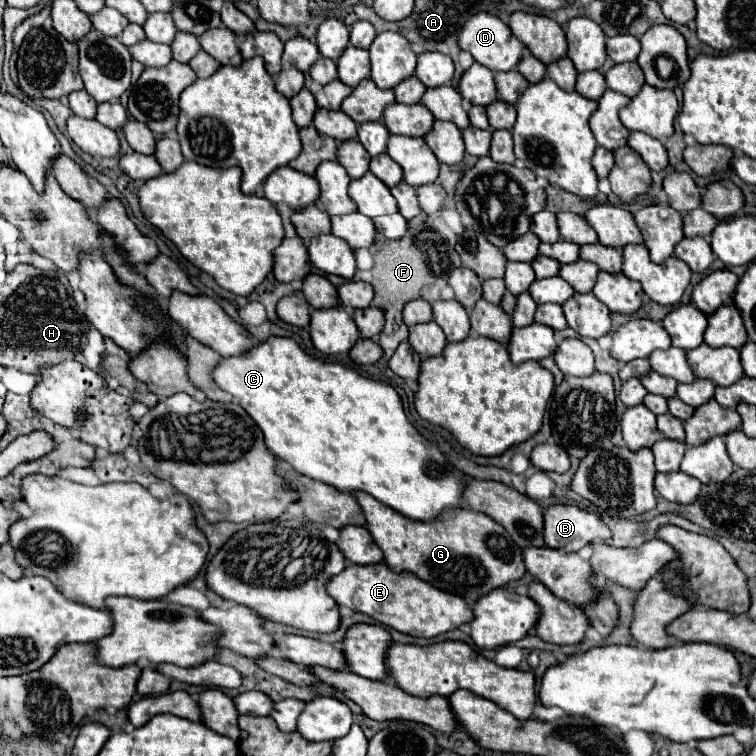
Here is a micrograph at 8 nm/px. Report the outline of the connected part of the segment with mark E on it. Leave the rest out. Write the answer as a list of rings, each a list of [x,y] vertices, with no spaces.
[[[384,562],[374,566],[350,564],[344,572],[334,576],[334,580],[330,580],[328,592],[340,606],[368,614],[380,624],[416,638],[436,638],[438,634],[454,630],[474,618],[472,608],[460,596],[442,592],[414,574],[396,574]]]

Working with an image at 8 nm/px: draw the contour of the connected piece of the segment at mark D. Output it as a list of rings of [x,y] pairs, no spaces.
[[[478,12],[466,20],[466,24],[462,26],[462,30],[458,34],[458,46],[462,50],[470,52],[478,64],[490,68],[492,72],[514,70],[518,64],[518,58],[522,58],[522,50],[524,50],[520,40],[516,36],[512,36],[510,28],[500,18],[496,18],[488,12]]]

